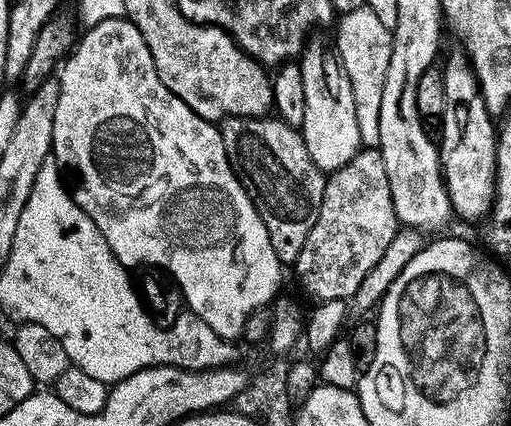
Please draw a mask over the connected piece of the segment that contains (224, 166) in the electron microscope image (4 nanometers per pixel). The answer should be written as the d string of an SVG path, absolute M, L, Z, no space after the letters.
M126 17L106 19L87 28L85 32L83 37L81 34L73 52L65 58L60 76L57 78L60 83L60 99L56 103L56 119L52 123L52 156L55 162L59 166L67 165L68 168L74 169L75 175L78 176L78 205L95 221L104 239L110 244L115 259L123 268L135 271L141 265L151 265L154 268L151 270L169 275L180 290L185 308L189 312L202 319L216 335L227 339L241 338L246 327L246 317L257 309L267 308L279 296L278 284L282 281L284 266L278 259L278 249L268 235L267 225L262 221L258 208L254 206L250 194L234 174L234 169L230 165L231 154L224 151L224 133L218 130L221 128L217 124L193 113L188 103L184 103L170 93L168 87L164 87L164 83L158 77L148 43L144 43L144 35Z

